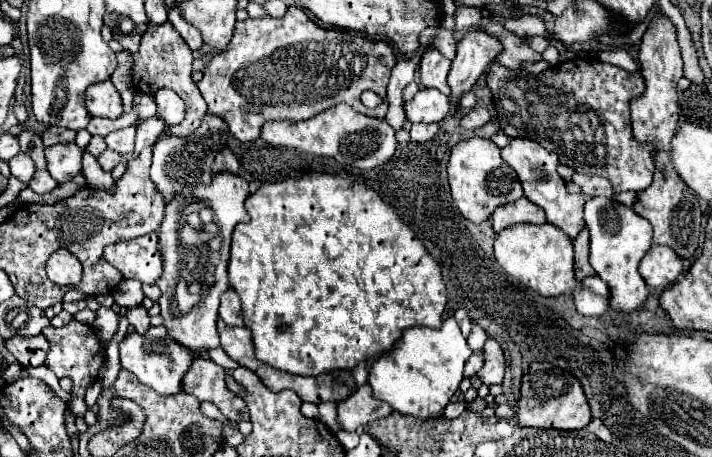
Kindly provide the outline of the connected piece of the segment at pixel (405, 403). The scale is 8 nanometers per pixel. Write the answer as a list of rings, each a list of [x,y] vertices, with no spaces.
[[[448,317],[440,329],[412,327],[404,331],[388,355],[380,355],[372,363],[368,377],[372,395],[386,401],[402,415],[412,415],[418,419],[440,417],[464,377],[462,369],[470,355],[472,351],[454,317]]]

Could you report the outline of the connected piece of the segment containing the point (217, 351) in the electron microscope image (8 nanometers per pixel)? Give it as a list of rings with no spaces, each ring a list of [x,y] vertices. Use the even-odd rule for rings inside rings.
[[[221,346],[210,350],[207,355],[212,361],[222,366],[225,370],[234,370],[239,366],[238,363],[235,363],[233,360],[229,363],[230,358],[226,355]]]

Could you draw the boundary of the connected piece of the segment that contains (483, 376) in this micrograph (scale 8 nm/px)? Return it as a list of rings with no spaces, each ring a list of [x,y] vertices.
[[[488,339],[484,345],[484,367],[482,371],[478,371],[478,377],[484,385],[494,385],[494,383],[502,383],[504,377],[504,353],[502,347],[496,339]]]

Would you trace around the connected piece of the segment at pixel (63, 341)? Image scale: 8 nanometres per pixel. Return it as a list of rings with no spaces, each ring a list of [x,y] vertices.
[[[72,319],[68,325],[60,327],[60,329],[46,327],[42,333],[44,333],[44,337],[46,337],[48,343],[50,343],[50,353],[48,353],[48,357],[46,357],[46,367],[50,367],[50,369],[56,373],[56,377],[70,377],[70,379],[74,381],[70,409],[72,409],[72,413],[74,413],[76,417],[84,417],[86,411],[88,411],[88,405],[86,405],[86,401],[84,401],[86,387],[98,379],[100,369],[102,369],[104,363],[106,363],[104,341],[96,335],[96,331],[94,331],[90,325],[78,323],[78,321],[74,321],[74,319]]]

